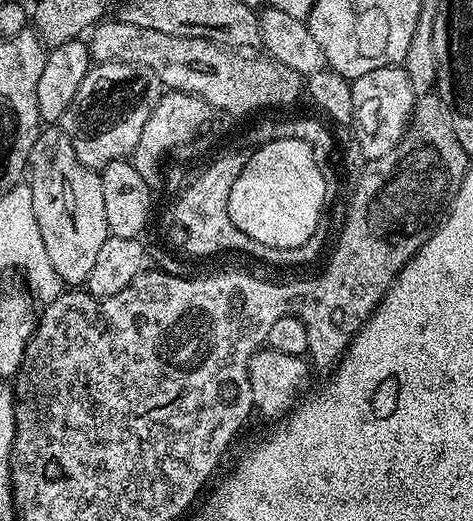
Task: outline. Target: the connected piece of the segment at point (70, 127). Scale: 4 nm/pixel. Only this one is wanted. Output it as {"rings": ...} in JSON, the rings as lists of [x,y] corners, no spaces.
{"rings":[[[113,61],[105,65],[96,63],[86,79],[82,79],[78,95],[74,95],[58,125],[70,139],[81,163],[100,171],[112,161],[131,158],[142,127],[146,127],[146,119],[150,119],[150,111],[154,111],[161,95],[158,75],[146,67]]]}

